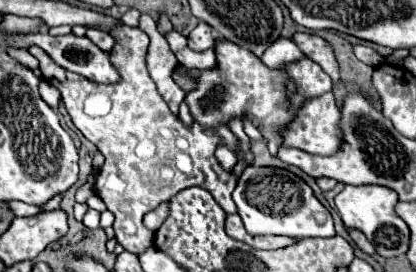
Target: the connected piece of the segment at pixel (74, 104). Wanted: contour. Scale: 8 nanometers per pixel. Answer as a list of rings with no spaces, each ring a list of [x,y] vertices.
[[[117,25],[109,29],[109,35],[115,39],[111,63],[121,77],[117,83],[109,85],[93,83],[77,73],[65,71],[37,47],[33,47],[31,53],[35,53],[41,63],[43,79],[61,91],[61,101],[73,125],[105,155],[105,163],[97,173],[93,189],[115,215],[113,229],[117,233],[117,243],[123,245],[125,251],[139,255],[153,243],[153,231],[143,225],[143,217],[181,189],[195,185],[207,187],[227,213],[237,213],[231,193],[237,187],[239,175],[227,173],[213,153],[217,145],[237,151],[239,139],[225,125],[203,127],[193,121],[187,127],[175,113],[171,113],[147,71],[145,55],[149,37],[141,29]]]

